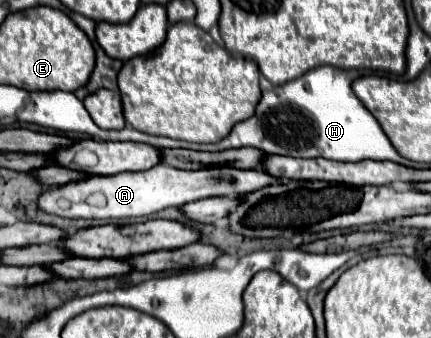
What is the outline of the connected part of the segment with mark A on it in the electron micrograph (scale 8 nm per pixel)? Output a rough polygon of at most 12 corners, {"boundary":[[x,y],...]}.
{"boundary":[[212,166],[90,176],[46,190],[64,218],[140,218],[276,184]]}

